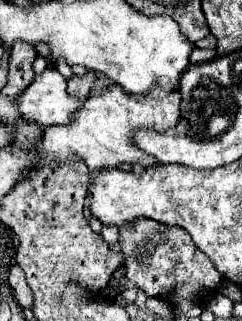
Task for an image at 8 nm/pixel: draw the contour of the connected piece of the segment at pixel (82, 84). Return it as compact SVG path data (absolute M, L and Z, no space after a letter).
M86 72L84 76L72 76L68 80L68 90L70 96L78 96L78 98L88 98L90 96L90 88L94 86L94 80L98 78L96 72Z

